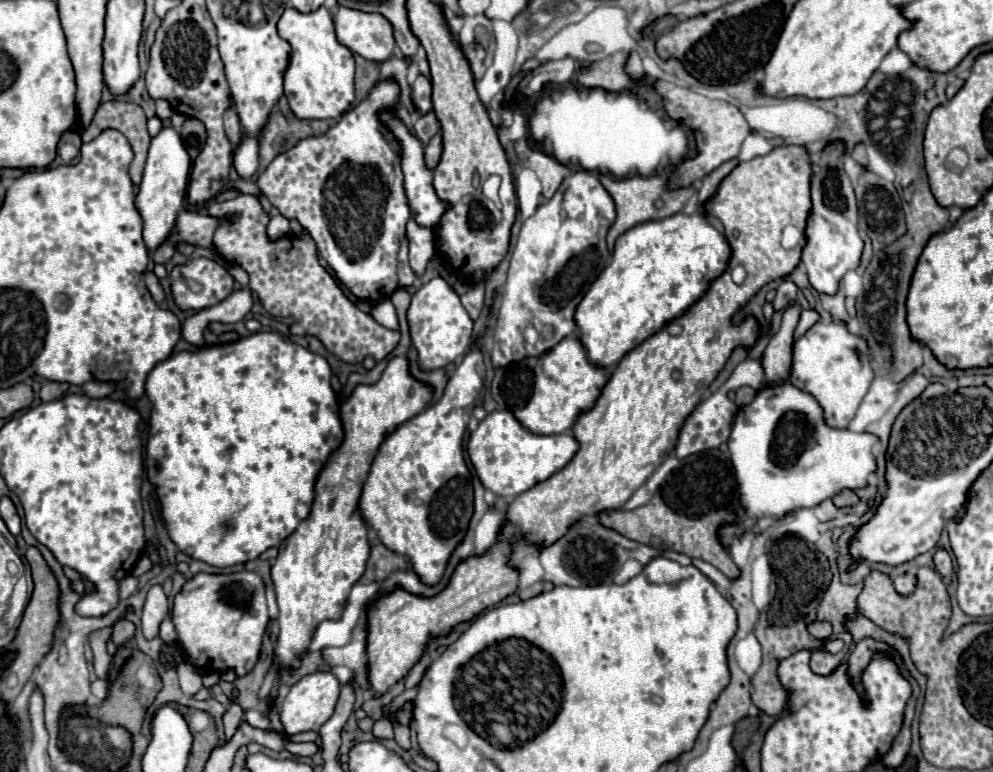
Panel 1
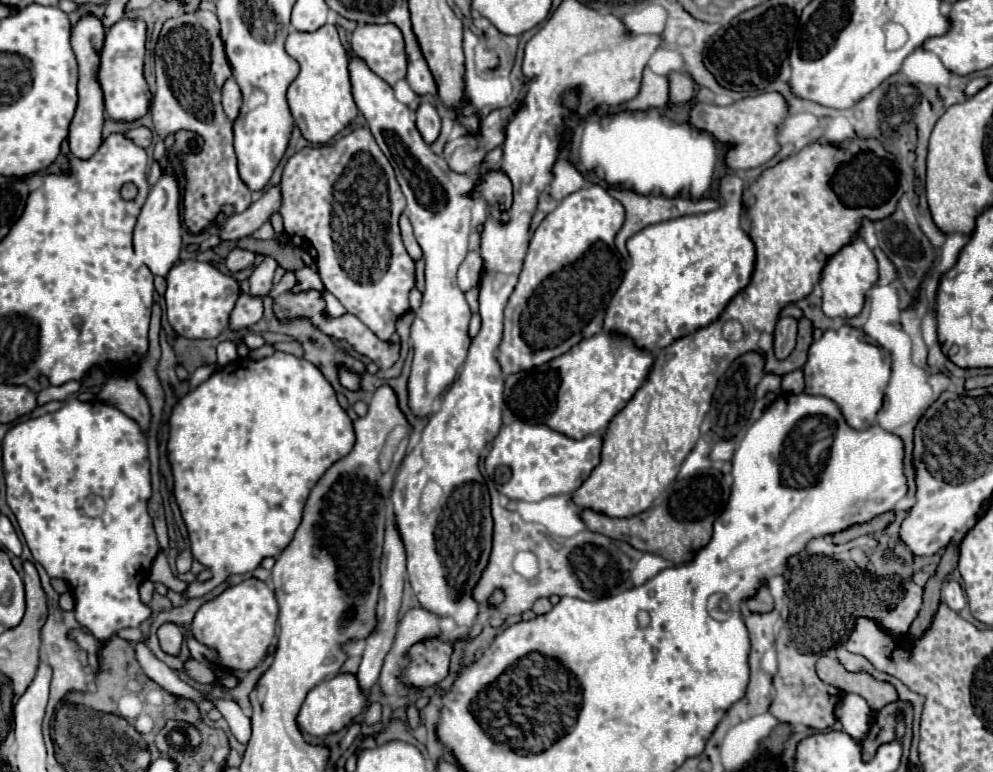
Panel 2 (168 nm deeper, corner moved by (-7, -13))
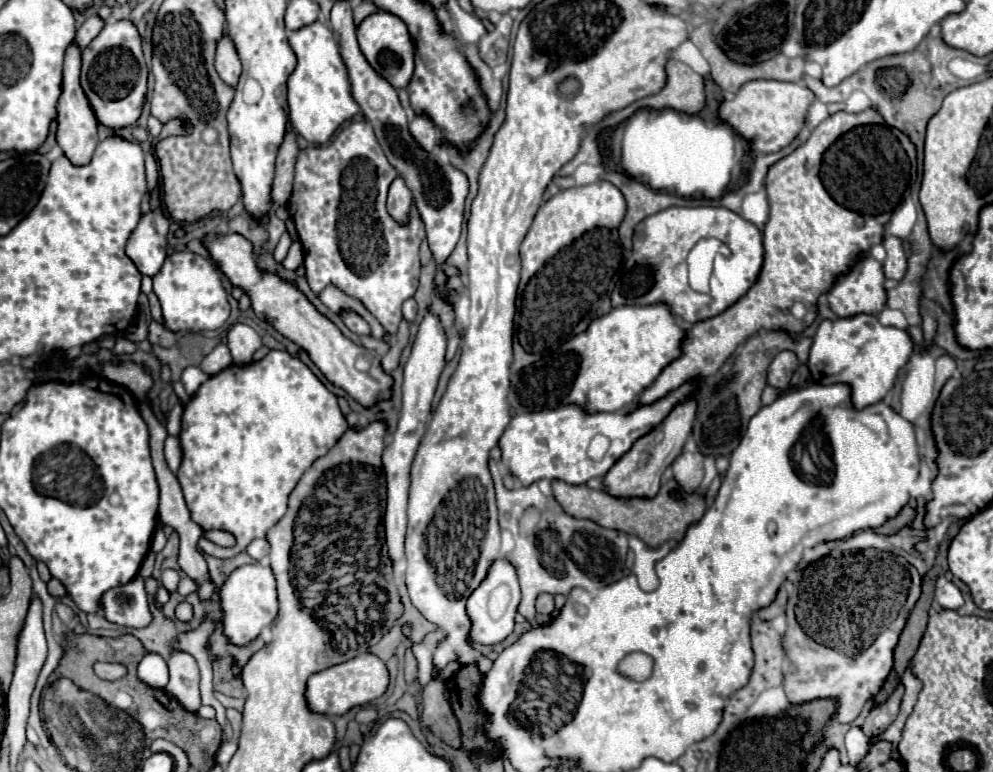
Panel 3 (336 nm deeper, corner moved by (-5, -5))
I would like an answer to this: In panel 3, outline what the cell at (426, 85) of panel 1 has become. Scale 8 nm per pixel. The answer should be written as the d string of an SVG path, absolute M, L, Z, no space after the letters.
M417 114L411 124L409 124L409 130L411 134L415 136L415 140L425 148L425 150L431 150L437 140L439 140L439 128L431 122L431 118L427 114Z

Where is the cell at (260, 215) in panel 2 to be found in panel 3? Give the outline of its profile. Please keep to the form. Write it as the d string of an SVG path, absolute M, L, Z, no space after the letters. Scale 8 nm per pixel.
M287 132L285 140L279 148L277 164L275 164L275 180L273 180L273 188L271 188L271 202L275 202L275 204L285 204L289 200L297 152L299 152L299 148L295 142L295 134Z

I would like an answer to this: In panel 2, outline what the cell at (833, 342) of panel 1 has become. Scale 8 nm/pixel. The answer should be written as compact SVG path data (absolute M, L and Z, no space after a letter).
M853 326L825 330L823 336L811 344L809 358L803 366L805 392L831 398L841 406L849 426L865 430L875 422L883 406L883 394L891 376L891 354L881 346L865 340L865 332Z

